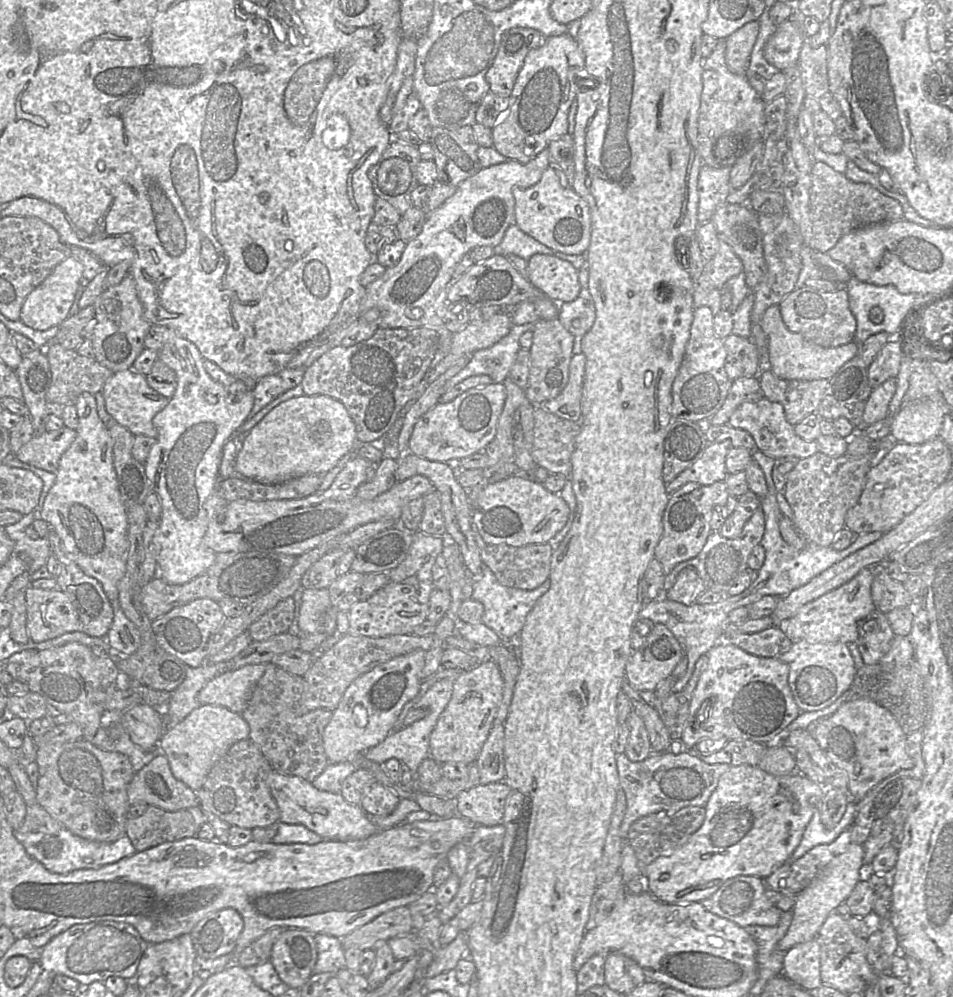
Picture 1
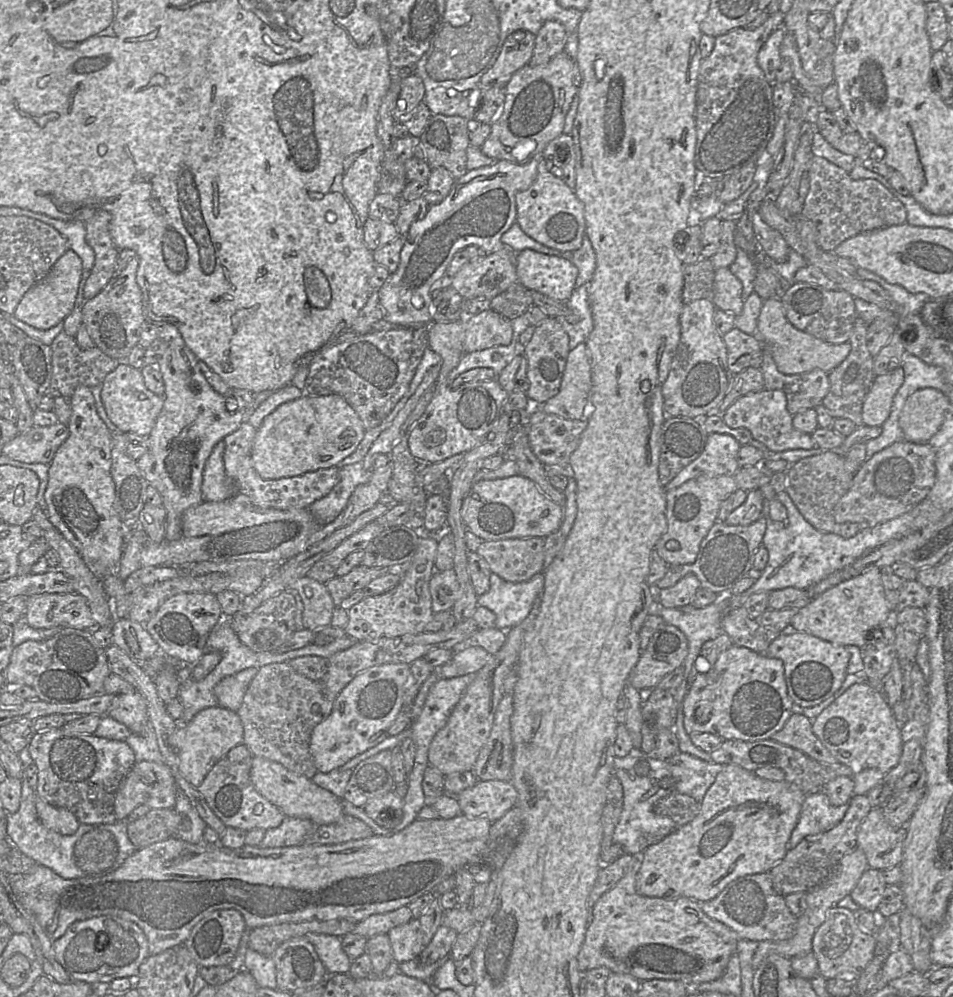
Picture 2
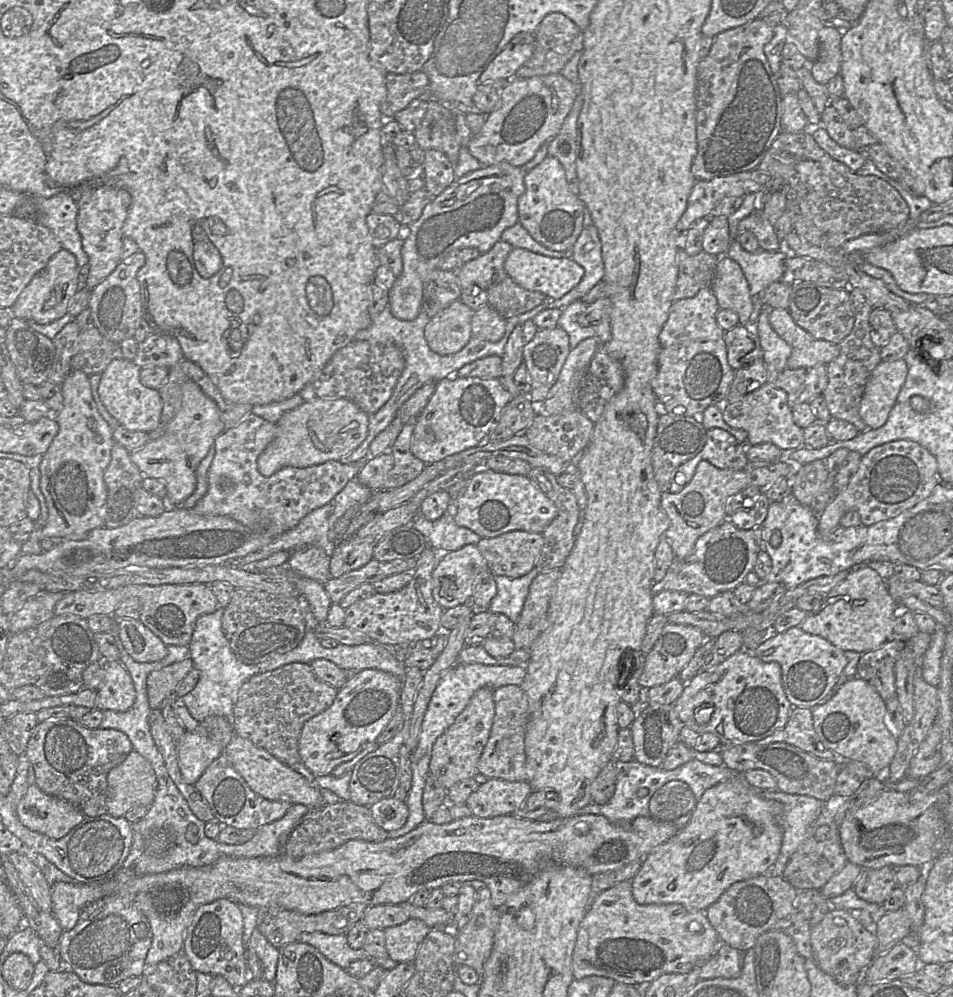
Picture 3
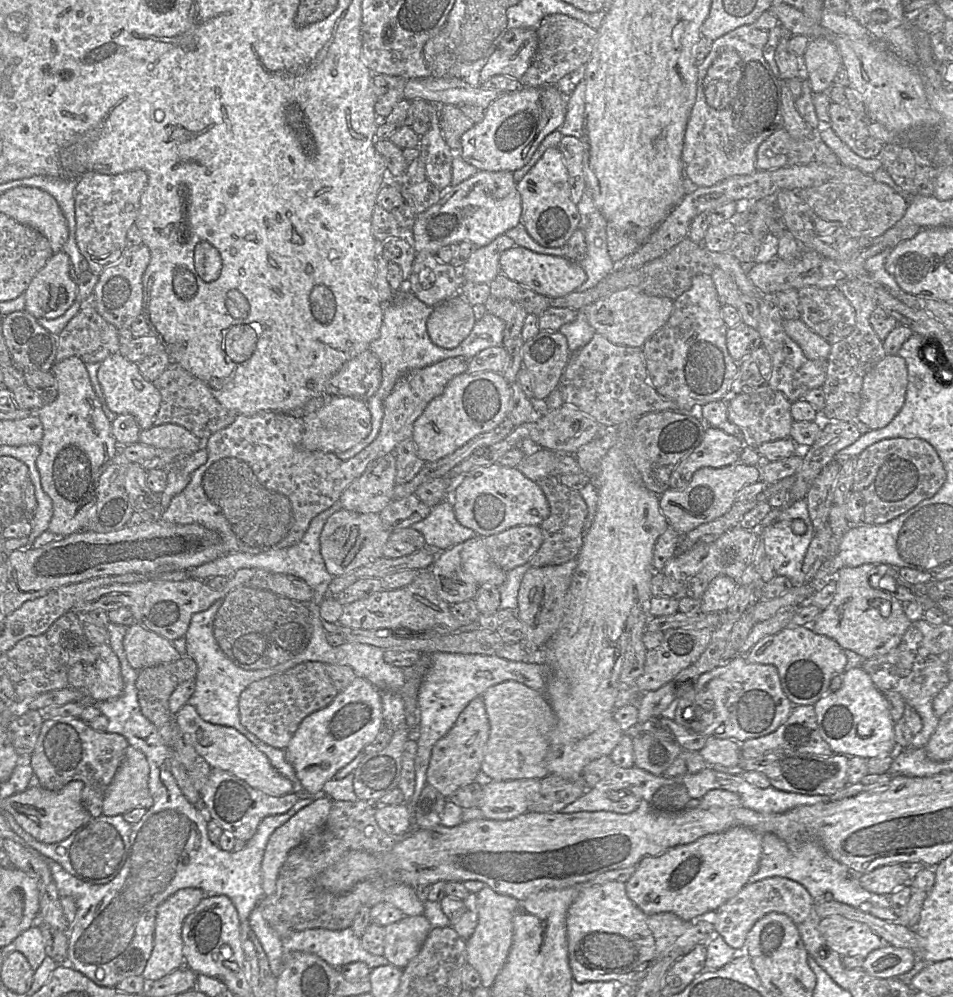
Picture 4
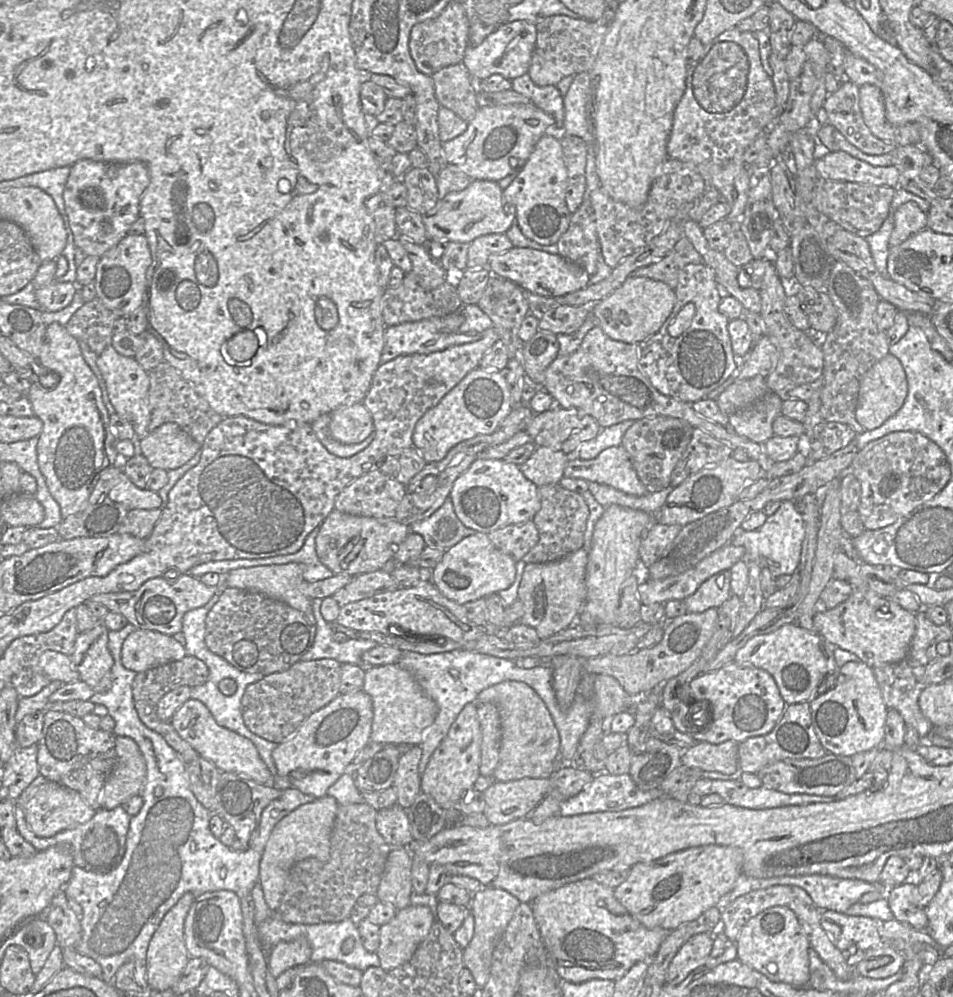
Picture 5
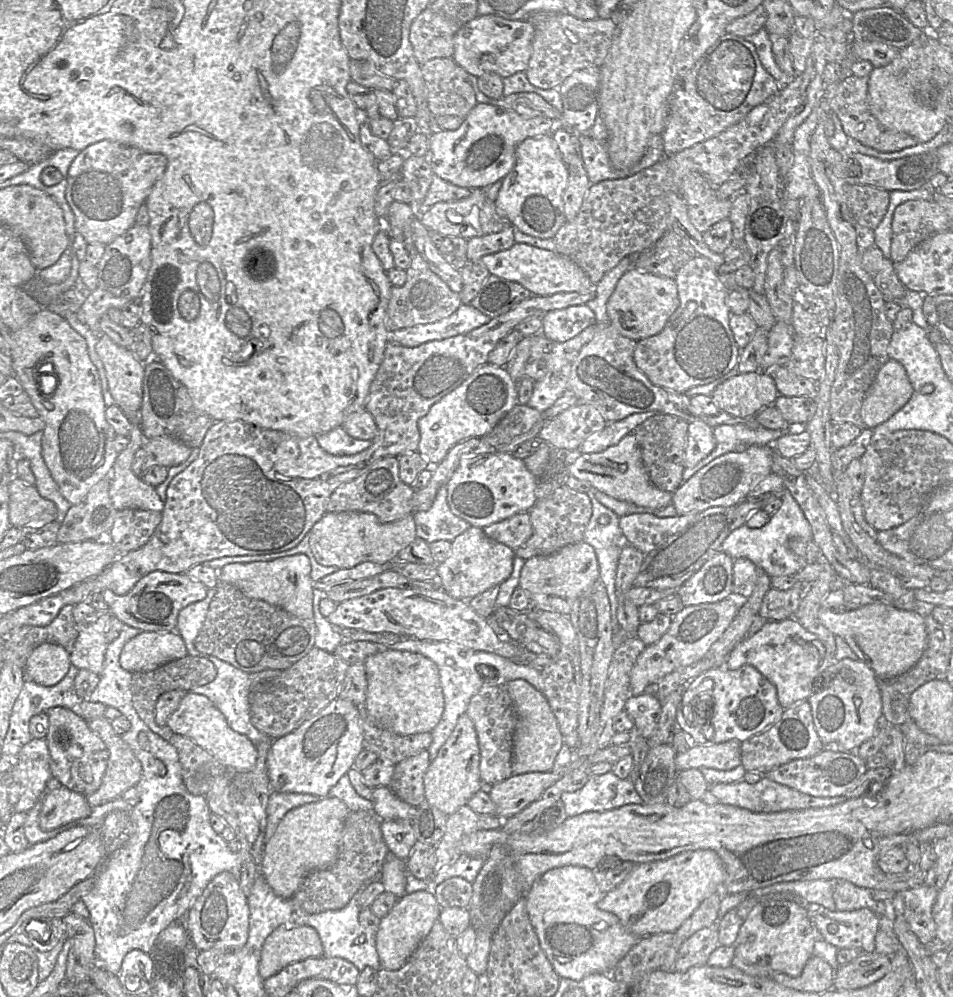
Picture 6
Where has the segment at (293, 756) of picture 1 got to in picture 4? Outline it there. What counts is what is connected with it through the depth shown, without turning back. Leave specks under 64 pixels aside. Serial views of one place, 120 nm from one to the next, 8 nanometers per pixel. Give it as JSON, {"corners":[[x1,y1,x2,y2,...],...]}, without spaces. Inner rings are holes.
{"corners":[[304,662,251,683,239,698,240,722,265,744,285,750,301,721,329,705,337,693,326,671,326,664]]}

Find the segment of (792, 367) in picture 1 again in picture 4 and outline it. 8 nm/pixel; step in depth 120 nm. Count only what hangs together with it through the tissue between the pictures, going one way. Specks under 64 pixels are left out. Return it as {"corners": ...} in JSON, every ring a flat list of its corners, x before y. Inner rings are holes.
{"corners":[[784,319,786,334,802,349,810,360,827,359,831,344,811,330,801,319]]}

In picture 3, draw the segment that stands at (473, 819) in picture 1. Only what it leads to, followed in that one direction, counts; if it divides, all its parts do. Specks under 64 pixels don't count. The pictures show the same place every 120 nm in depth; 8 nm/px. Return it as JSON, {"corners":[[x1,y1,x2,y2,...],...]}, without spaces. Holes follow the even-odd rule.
{"corners":[[489,778,468,796,466,805,473,816,480,818,512,815,531,792,527,781]]}

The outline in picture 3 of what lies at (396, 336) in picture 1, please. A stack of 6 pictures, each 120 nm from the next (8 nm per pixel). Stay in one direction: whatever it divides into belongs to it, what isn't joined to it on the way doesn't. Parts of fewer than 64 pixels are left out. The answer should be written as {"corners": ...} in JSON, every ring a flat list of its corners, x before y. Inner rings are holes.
{"corners":[[353,340,333,354,312,386,318,398,346,398,370,415,389,400,404,367,402,352,393,343]]}

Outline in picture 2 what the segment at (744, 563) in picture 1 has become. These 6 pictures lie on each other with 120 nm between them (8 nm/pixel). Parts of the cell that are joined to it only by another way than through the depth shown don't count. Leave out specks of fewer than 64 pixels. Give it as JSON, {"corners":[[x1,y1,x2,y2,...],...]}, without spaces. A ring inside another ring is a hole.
{"corners":[[761,516,747,526,727,525,724,522,715,522,700,544,699,553,692,564,669,565,665,576,656,583,662,590,674,586,688,574,694,574,701,583,719,596,729,594,732,587,742,578,748,577,748,571,753,568,753,559,756,550,762,545,766,531,766,520]]}

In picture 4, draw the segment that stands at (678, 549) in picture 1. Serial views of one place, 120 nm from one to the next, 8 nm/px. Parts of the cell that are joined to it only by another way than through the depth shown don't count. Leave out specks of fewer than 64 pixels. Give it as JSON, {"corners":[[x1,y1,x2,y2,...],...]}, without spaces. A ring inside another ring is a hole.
{"corners":[[741,462,721,468,703,467,697,470,688,486,683,490,668,489,660,495,660,508,667,518,669,526,680,536,701,524,713,521,727,513,735,503,736,494,744,487,759,480,757,466,749,466]]}

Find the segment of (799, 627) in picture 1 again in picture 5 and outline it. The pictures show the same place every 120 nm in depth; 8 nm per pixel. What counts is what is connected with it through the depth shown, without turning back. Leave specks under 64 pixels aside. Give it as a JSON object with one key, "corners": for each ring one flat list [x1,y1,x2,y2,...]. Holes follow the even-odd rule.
{"corners":[[841,549,835,551,833,578,846,581,852,593,835,608,815,614,815,630,826,641,855,654,871,668,900,662,906,656,915,633,915,614,872,591,861,574,861,563,849,558]]}

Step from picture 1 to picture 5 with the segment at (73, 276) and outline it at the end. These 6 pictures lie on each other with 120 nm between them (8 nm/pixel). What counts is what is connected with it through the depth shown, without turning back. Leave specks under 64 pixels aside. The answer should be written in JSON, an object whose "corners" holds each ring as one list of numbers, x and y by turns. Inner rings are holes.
{"corners":[[56,261,41,262,34,278,35,296,41,311,56,312,67,307,77,290,77,284,55,280]]}

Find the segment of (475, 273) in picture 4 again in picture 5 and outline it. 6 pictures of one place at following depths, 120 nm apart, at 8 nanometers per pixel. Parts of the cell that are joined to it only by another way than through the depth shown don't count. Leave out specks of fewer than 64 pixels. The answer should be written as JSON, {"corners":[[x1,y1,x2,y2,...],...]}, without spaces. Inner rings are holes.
{"corners":[[492,233,477,237,470,243,467,268,487,267,491,255,513,247,505,233]]}

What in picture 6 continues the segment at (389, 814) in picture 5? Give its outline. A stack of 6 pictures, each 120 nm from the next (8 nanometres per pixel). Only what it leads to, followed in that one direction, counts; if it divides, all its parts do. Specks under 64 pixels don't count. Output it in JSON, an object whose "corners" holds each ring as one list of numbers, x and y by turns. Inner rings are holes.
{"corners":[[384,820,381,833,389,852,402,860,407,860,417,842,412,823,407,820]]}

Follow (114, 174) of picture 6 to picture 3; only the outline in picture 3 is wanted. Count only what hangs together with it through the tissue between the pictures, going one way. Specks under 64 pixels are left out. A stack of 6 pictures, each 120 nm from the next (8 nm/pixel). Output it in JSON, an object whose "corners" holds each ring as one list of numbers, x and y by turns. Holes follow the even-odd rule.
{"corners":[[102,186,84,188,77,198,77,230,81,236,82,248,88,256,89,272,86,288,90,291,102,282,120,262,123,226,132,199,122,188]]}

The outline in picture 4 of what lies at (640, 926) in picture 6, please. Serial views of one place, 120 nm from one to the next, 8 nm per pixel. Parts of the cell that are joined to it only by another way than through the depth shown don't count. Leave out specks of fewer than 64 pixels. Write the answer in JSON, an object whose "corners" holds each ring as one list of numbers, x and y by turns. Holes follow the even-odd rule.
{"corners":[[735,826,720,833,708,834,690,844,642,858,632,876,625,882,626,893,647,915,672,912,685,921,694,921,698,916,713,913,748,884,750,876,759,866,761,852,761,835,748,827]]}

